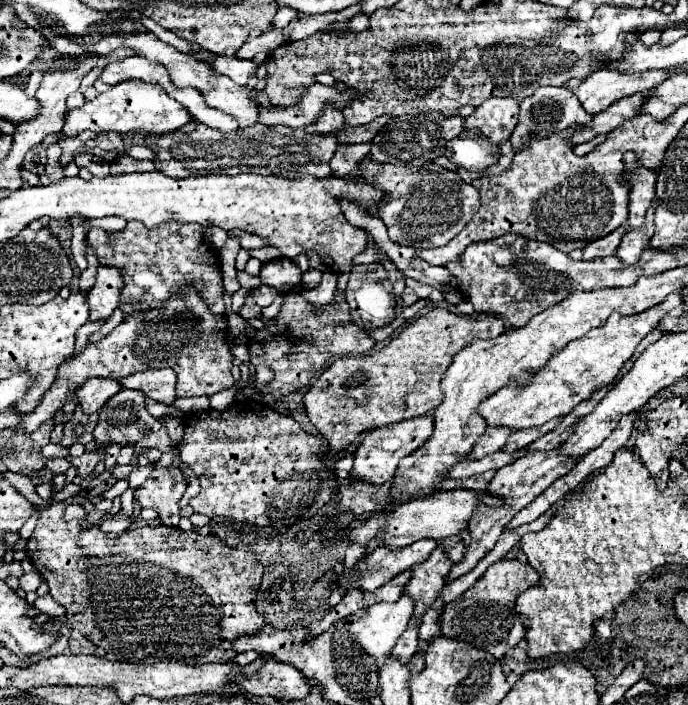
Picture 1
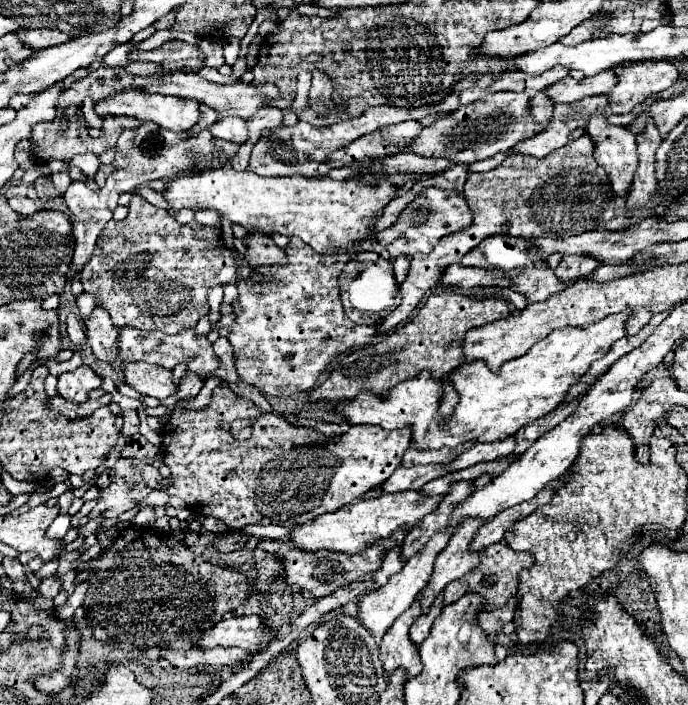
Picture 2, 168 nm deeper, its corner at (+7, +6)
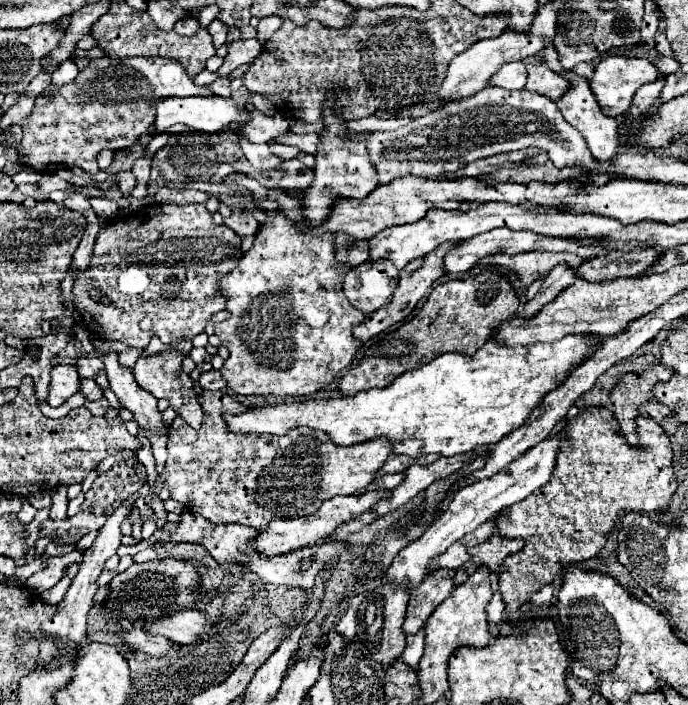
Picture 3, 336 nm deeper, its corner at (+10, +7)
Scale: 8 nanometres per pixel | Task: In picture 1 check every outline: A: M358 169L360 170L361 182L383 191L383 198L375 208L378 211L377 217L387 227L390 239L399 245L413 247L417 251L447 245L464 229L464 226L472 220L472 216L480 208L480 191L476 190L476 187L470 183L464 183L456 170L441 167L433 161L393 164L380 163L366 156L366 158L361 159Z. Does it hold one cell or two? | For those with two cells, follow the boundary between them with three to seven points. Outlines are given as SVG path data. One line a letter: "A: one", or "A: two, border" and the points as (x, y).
A: one

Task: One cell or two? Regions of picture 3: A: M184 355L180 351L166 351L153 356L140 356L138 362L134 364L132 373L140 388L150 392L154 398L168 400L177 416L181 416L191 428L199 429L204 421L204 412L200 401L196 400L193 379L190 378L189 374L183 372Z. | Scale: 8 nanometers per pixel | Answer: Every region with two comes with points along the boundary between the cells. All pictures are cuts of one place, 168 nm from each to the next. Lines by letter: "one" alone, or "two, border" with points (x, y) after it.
A: one

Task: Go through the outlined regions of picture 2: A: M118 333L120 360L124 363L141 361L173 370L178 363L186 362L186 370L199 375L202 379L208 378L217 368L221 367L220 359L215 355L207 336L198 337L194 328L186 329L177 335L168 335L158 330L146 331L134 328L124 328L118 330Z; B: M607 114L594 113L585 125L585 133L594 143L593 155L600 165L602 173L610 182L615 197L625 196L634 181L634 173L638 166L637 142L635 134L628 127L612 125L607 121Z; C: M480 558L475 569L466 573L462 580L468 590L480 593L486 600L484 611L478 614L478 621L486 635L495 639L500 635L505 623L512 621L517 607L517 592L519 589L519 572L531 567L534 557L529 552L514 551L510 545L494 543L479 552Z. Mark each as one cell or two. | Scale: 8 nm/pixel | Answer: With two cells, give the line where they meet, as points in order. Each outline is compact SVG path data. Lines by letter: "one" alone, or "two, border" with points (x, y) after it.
A: one
B: one
C: one

